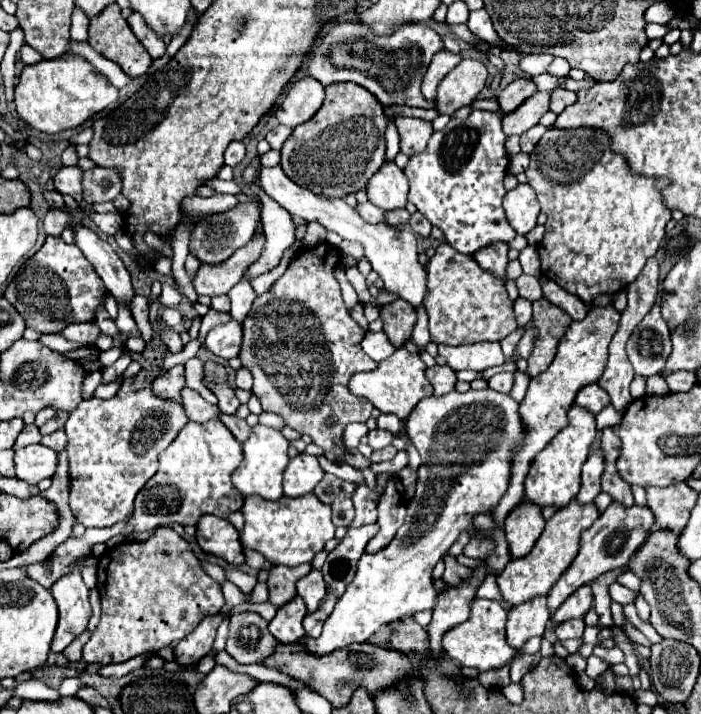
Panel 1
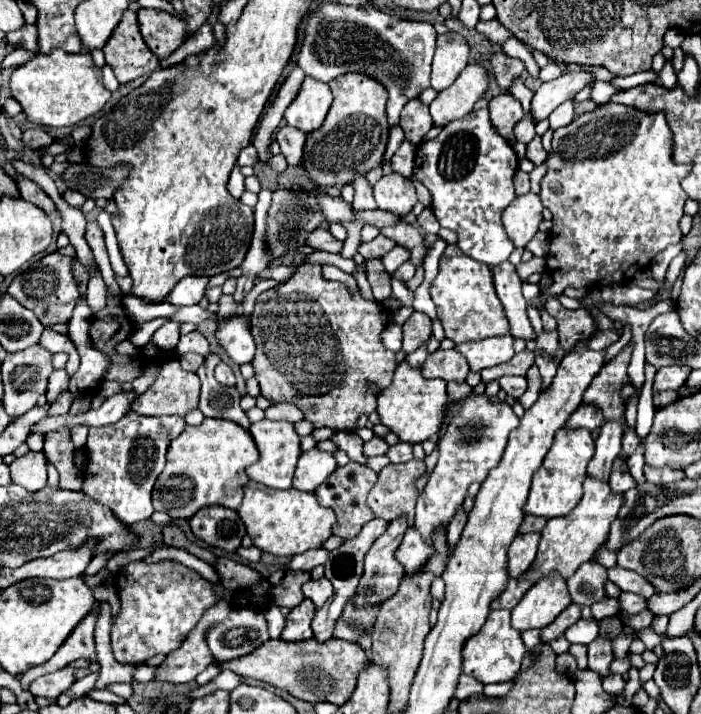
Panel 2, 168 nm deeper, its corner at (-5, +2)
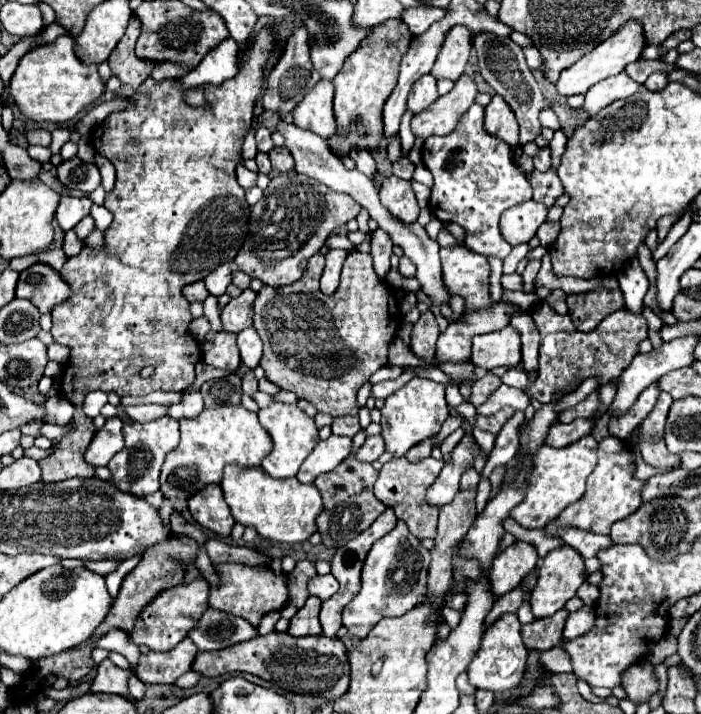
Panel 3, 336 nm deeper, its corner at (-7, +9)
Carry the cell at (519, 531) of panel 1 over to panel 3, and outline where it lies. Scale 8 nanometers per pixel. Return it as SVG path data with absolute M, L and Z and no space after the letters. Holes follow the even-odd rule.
M516 541L514 545L506 547L502 553L496 555L488 581L490 581L490 591L494 591L494 597L500 597L508 593L510 589L516 589L520 581L536 567L538 563L538 553L532 545Z

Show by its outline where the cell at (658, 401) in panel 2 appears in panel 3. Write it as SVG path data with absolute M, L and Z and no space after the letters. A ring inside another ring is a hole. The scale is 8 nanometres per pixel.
M660 393L654 409L642 421L640 433L638 433L638 449L642 459L652 467L678 467L680 459L678 455L670 453L664 443L664 423L668 417L672 397L668 393Z

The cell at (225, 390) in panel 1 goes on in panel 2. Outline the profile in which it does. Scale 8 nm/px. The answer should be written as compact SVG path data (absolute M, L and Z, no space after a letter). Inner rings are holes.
M220 362L220 364L216 366L214 376L216 376L216 380L218 380L222 386L234 386L234 374L232 374L232 370L230 370L228 364Z

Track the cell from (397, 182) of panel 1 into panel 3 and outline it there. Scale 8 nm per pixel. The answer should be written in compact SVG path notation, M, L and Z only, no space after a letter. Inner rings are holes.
M394 175L388 177L380 187L380 199L382 199L382 205L400 221L414 223L418 219L420 207L408 181L398 179Z

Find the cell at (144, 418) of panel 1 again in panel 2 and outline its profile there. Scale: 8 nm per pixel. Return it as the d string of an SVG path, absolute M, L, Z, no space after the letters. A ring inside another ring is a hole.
M128 412L122 420L108 426L90 428L86 440L86 464L82 492L96 504L112 510L112 514L126 526L148 520L152 508L152 486L166 464L166 450L170 442L184 430L186 422L180 416L140 416Z

